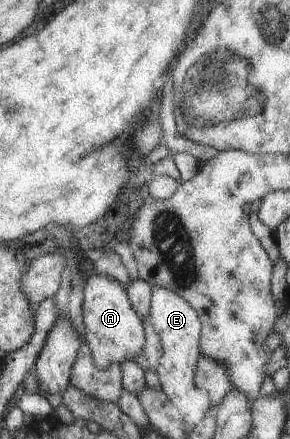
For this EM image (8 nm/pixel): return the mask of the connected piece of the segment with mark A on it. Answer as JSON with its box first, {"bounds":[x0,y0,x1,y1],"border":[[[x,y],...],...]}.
{"bounds":[83,273,146,369],"border":[[[94,273],[85,280],[83,293],[84,341],[90,346],[95,365],[99,369],[107,369],[115,363],[136,360],[146,345],[146,333],[143,333],[143,323],[131,305],[126,287],[117,279]]]}

